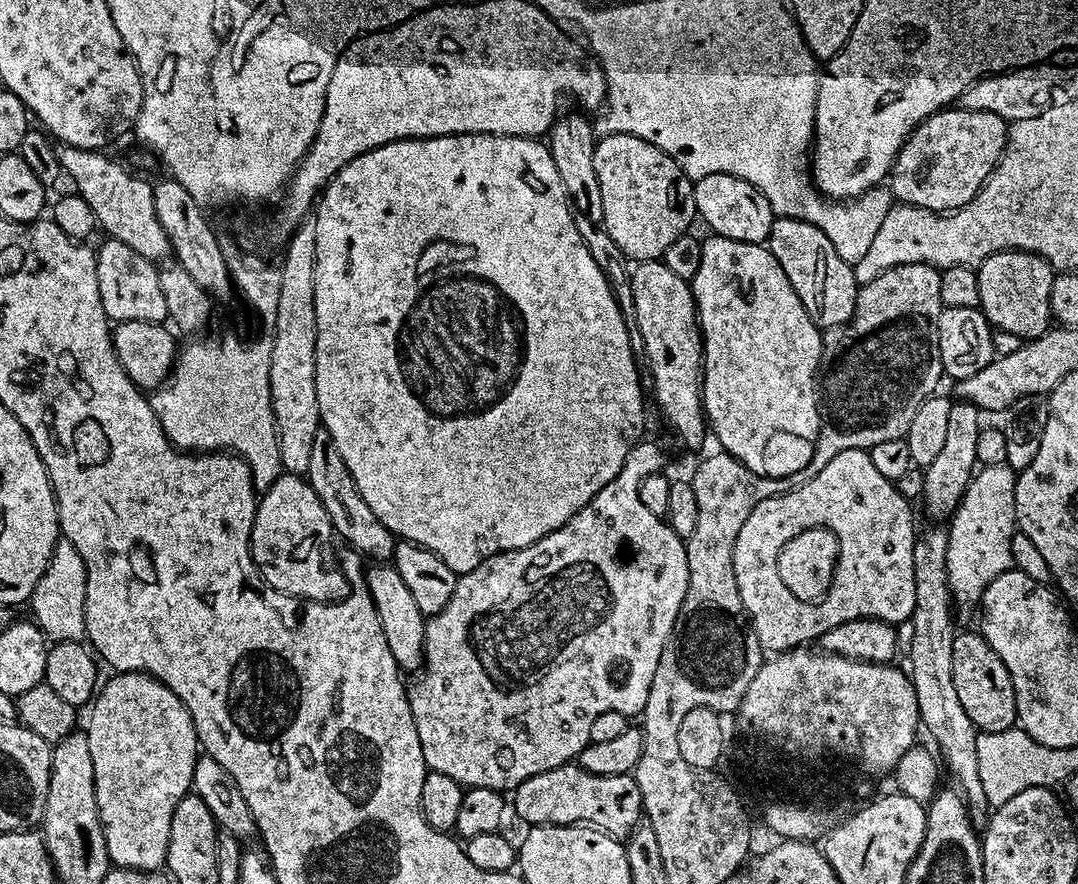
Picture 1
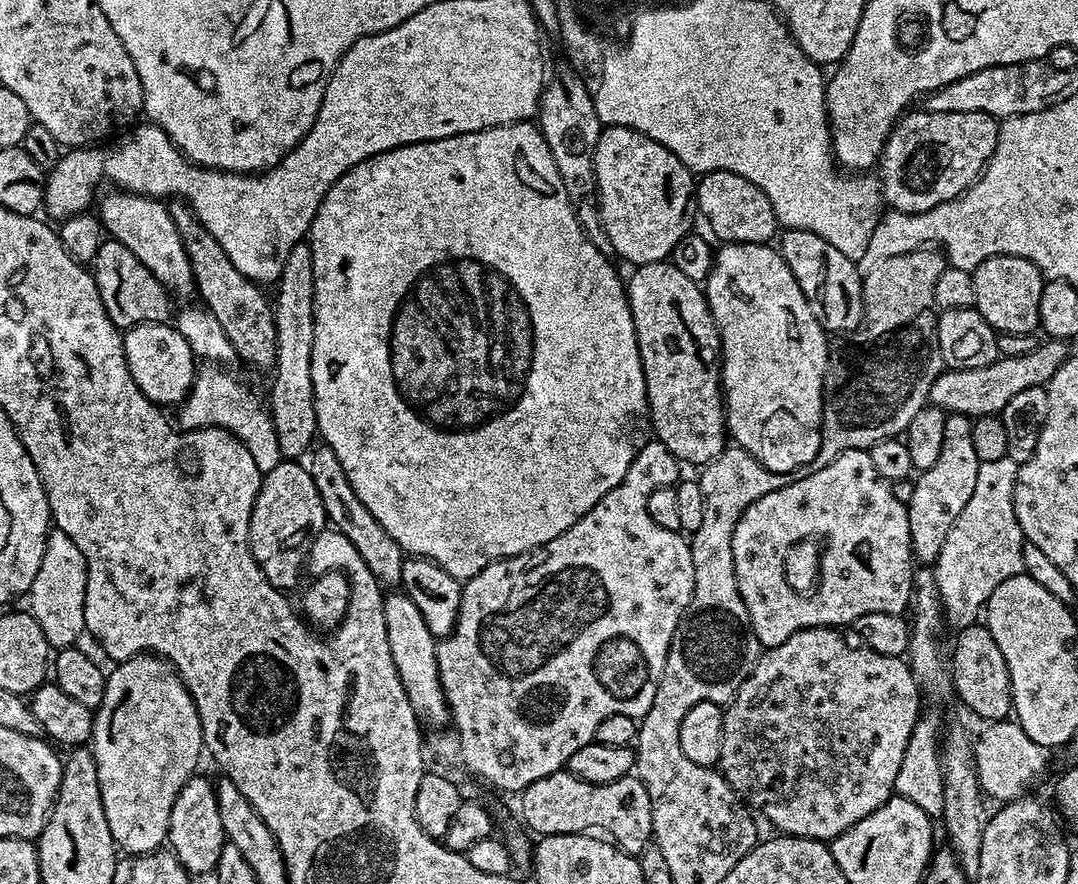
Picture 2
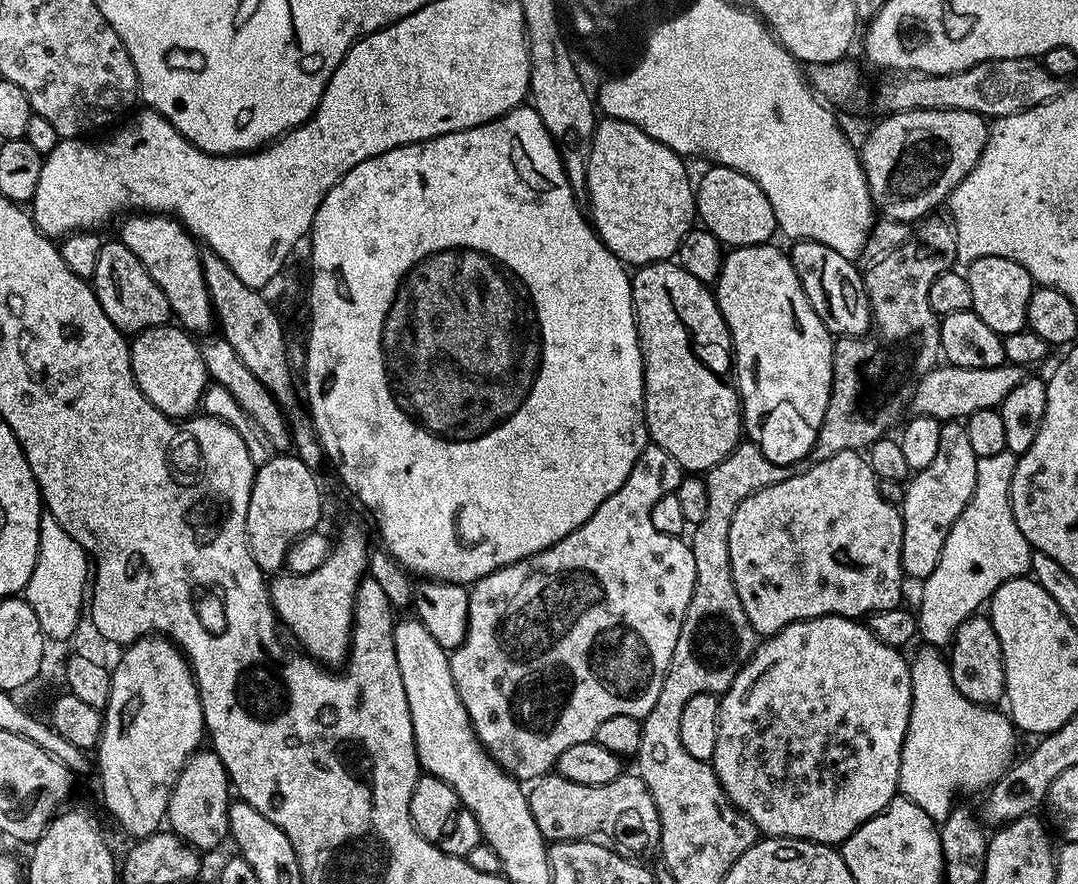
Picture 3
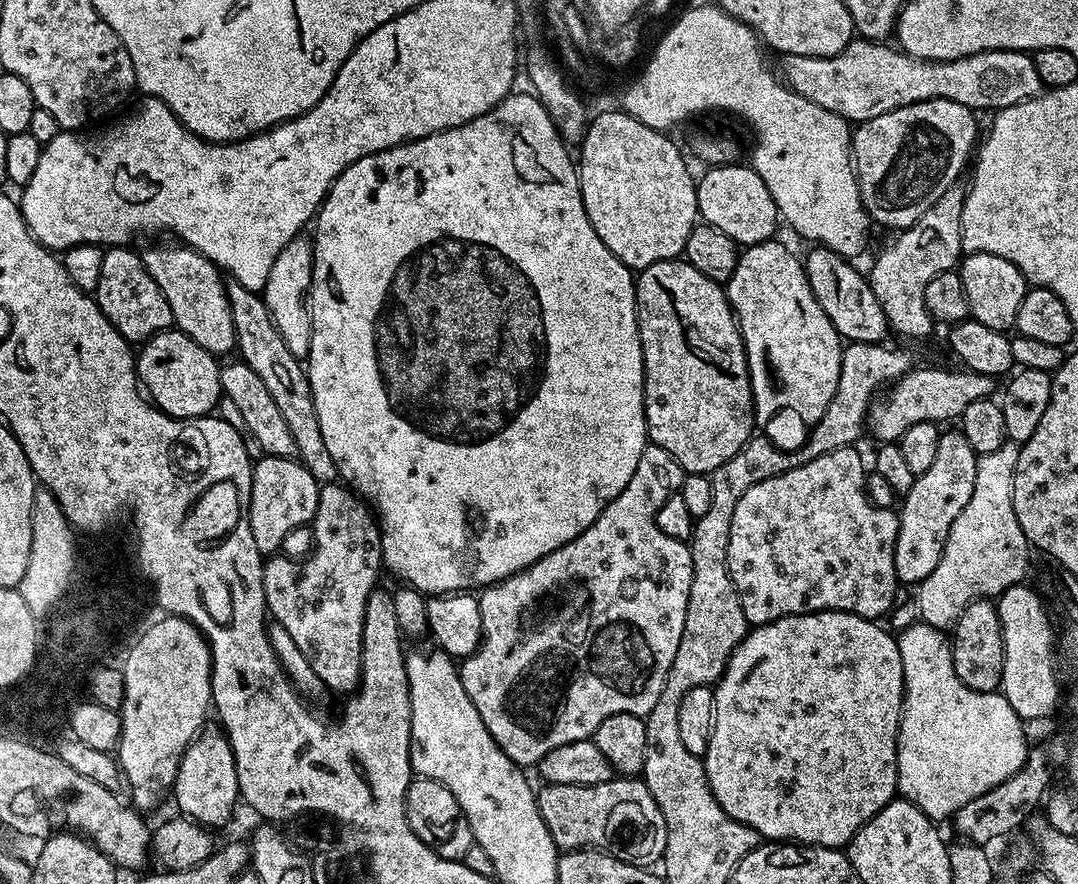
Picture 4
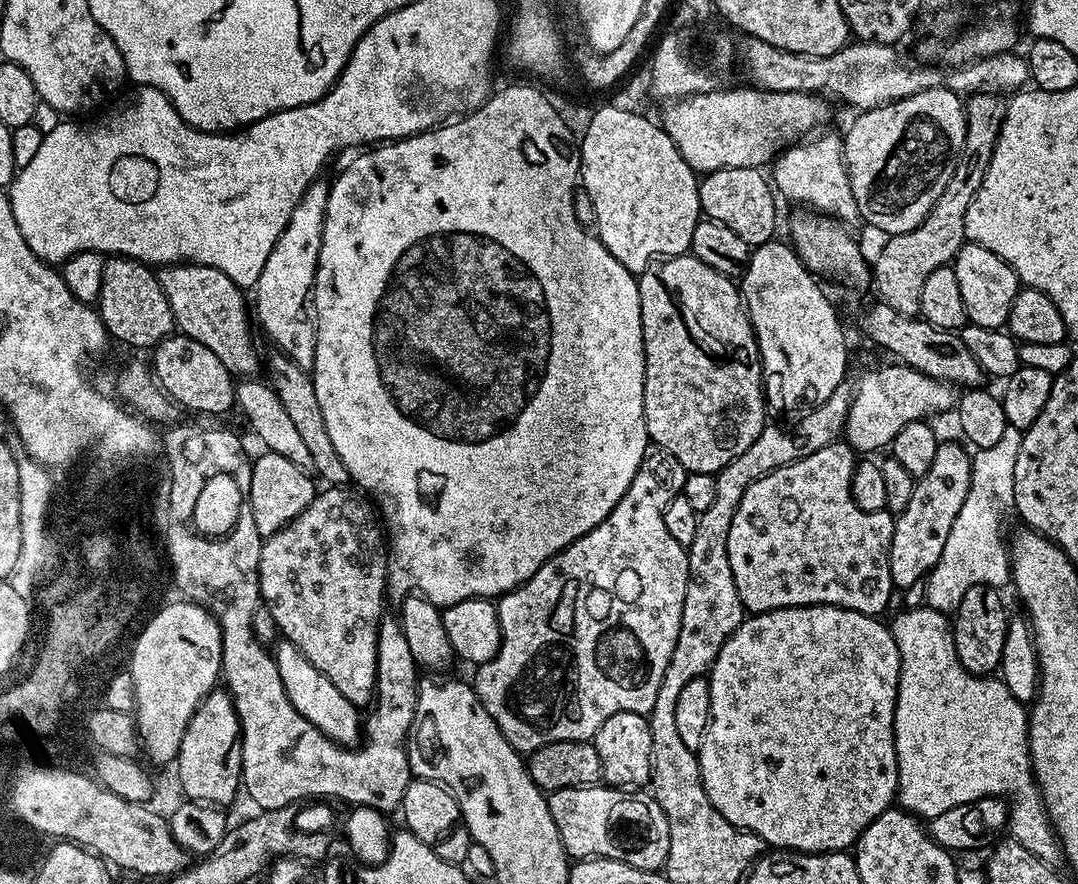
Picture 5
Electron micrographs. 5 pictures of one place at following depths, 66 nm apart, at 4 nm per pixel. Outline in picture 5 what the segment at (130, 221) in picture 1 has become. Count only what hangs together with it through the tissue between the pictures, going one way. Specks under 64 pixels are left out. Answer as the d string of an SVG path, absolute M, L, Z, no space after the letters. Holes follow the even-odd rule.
M169 264L159 269L160 285L170 302L170 310L176 319L176 328L183 335L189 336L192 340L202 342L206 350L214 350L218 358L228 367L229 372L240 378L252 378L261 371L262 356L256 353L256 340L252 337L252 324L250 319L250 308L244 305L245 293L222 270L214 270L205 264Z

